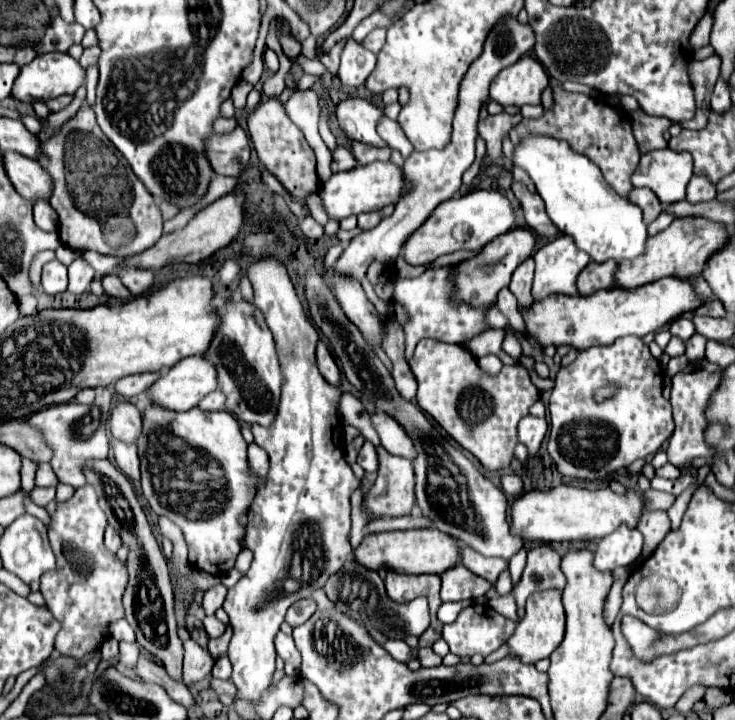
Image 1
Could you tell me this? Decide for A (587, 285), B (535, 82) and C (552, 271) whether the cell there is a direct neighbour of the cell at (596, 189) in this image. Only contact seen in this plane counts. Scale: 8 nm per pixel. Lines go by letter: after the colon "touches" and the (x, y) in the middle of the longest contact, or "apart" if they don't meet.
A: touches (605, 260)
B: apart
C: touches (576, 246)

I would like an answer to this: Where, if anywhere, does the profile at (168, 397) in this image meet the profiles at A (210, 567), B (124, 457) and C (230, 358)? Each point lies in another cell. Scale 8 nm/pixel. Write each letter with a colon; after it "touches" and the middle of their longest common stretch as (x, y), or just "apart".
A: touches (170, 408)
B: apart
C: touches (215, 368)

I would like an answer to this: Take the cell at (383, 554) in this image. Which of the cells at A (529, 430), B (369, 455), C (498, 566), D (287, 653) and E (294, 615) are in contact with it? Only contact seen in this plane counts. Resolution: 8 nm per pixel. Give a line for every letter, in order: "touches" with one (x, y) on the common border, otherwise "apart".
A: apart
B: apart
C: touches (460, 554)
D: apart
E: apart

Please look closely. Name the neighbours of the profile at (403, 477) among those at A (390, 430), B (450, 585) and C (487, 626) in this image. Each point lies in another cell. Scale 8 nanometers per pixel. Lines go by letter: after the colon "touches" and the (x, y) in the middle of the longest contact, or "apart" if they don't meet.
A: touches (394, 454)
B: apart
C: apart

